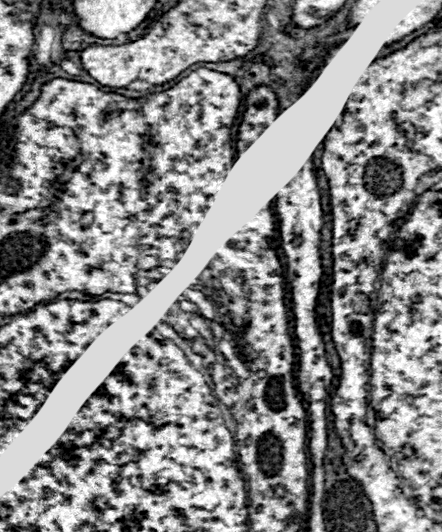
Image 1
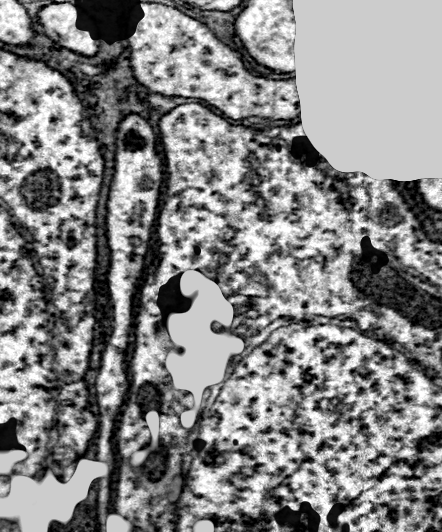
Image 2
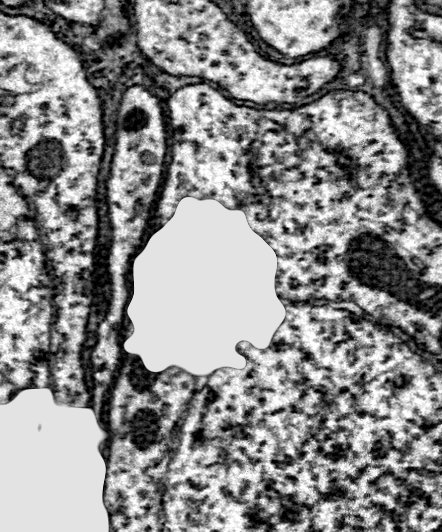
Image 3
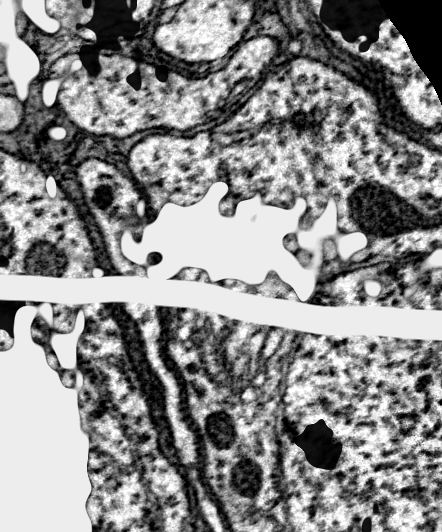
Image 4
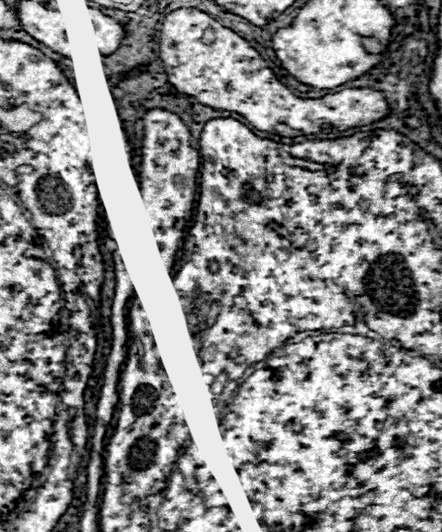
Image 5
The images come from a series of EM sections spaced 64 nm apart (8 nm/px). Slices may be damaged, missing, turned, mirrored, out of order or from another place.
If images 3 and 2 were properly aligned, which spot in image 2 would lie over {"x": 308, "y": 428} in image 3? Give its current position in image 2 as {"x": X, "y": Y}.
{"x": 317, "y": 444}

